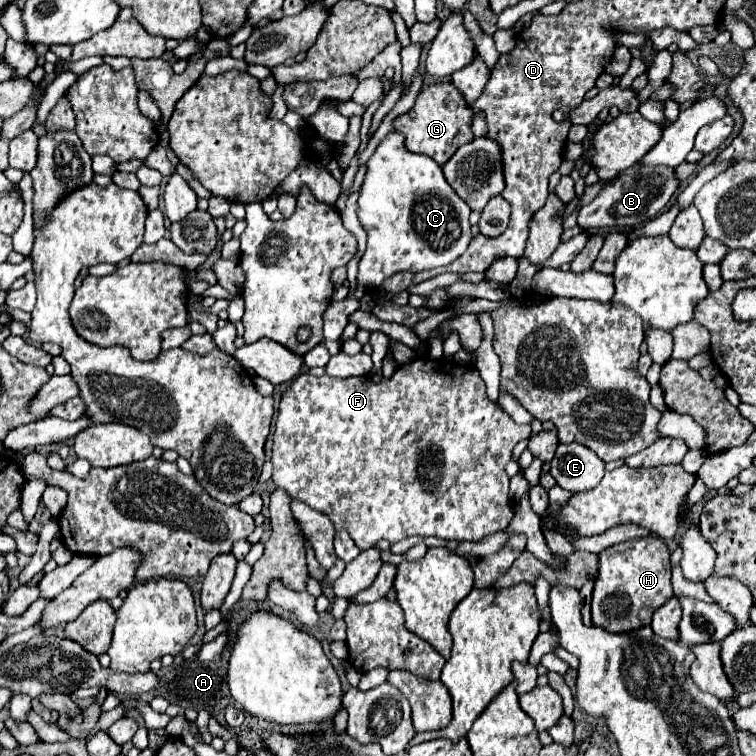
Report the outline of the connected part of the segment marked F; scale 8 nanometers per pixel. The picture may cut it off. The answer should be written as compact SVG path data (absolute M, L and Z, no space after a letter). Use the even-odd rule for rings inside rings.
M418 356L416 360L402 364L396 368L394 376L390 380L382 380L380 384L374 384L370 376L364 378L332 378L332 376L310 376L302 374L298 376L288 390L282 394L278 416L276 416L276 432L274 432L274 446L272 446L272 464L274 464L274 484L282 490L286 490L292 498L308 504L310 508L328 514L328 518L334 522L336 530L346 530L356 546L360 550L374 548L378 540L386 538L388 542L398 542L408 536L436 536L442 540L470 540L480 542L482 538L504 532L514 516L512 500L508 494L510 478L504 472L506 462L512 458L512 448L524 440L530 438L530 426L528 424L516 424L502 408L492 404L486 396L486 386L478 374L478 370L472 364L454 364L450 360L430 360L426 356Z

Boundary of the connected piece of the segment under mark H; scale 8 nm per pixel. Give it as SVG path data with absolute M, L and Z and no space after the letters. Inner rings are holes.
M648 536L614 544L600 554L600 570L592 594L592 626L614 634L632 632L640 626L648 626L652 614L672 596L670 552L660 538Z

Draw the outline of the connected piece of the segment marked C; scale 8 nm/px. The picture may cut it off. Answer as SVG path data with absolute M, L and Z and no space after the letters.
M386 134L376 152L366 162L366 176L358 196L358 220L368 234L368 248L360 260L358 282L366 290L374 290L396 272L422 272L450 264L460 254L464 254L468 242L472 240L468 214L470 208L460 202L460 196L456 196L452 186L448 186L446 178L442 176L442 168L432 158L408 152L404 146L404 134Z

